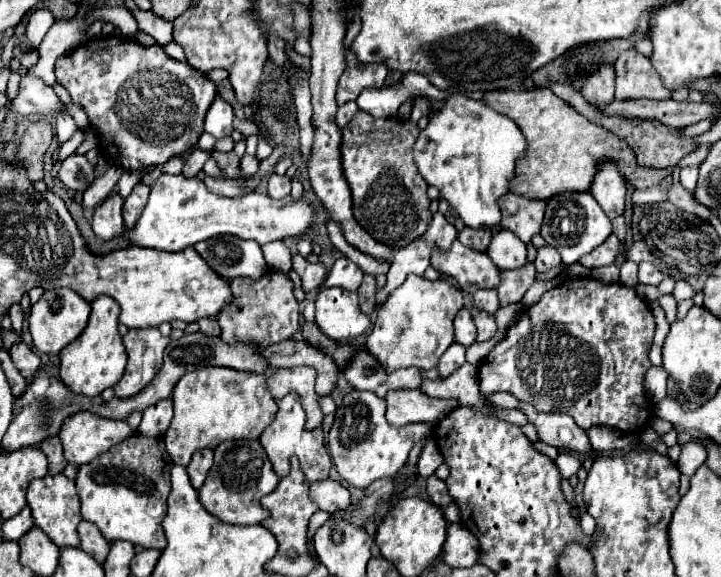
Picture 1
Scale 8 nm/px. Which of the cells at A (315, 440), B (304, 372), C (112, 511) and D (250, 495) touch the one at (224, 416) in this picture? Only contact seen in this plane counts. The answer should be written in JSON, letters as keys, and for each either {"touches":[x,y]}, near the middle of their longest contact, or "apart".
{"A":{"touches":[272,420]},"B":{"touches":[268,389]},"C":{"touches":[165,452]},"D":{"touches":[235,439]}}

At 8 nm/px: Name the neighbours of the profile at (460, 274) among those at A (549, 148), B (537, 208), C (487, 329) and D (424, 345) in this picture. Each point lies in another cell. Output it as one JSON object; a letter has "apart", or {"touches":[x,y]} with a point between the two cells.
{"A":"apart","B":"apart","C":"apart","D":{"touches":[455,284]}}

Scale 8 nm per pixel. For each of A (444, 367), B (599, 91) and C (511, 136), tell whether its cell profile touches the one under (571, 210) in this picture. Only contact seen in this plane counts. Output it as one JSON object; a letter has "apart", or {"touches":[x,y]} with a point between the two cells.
{"A":"apart","B":"apart","C":"apart"}

